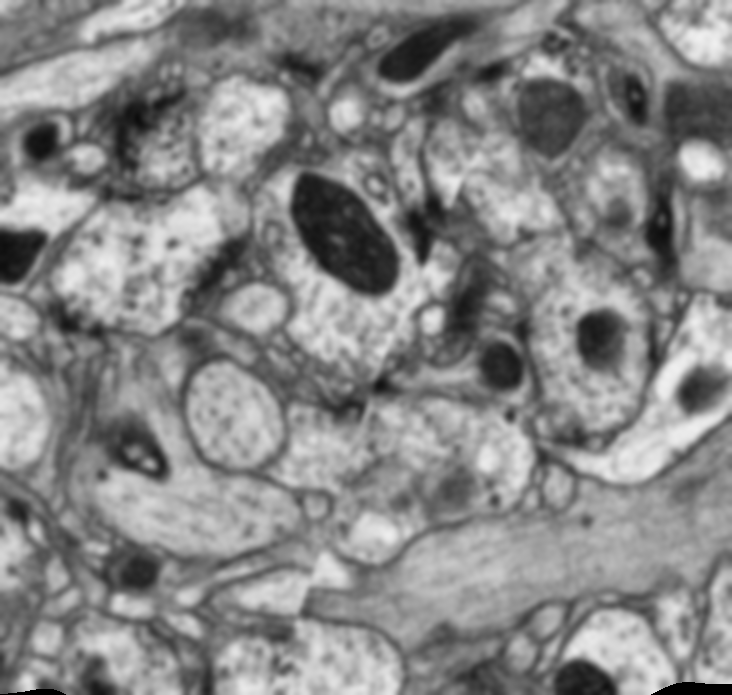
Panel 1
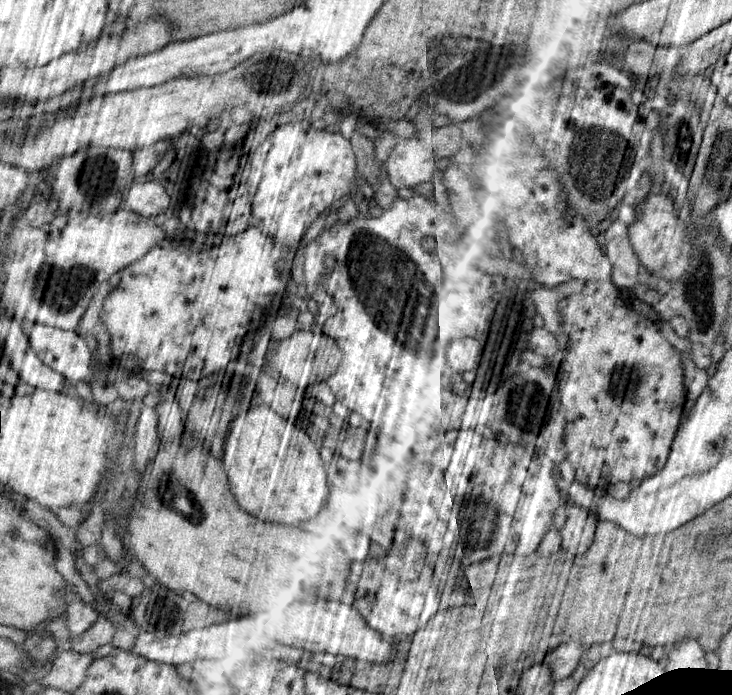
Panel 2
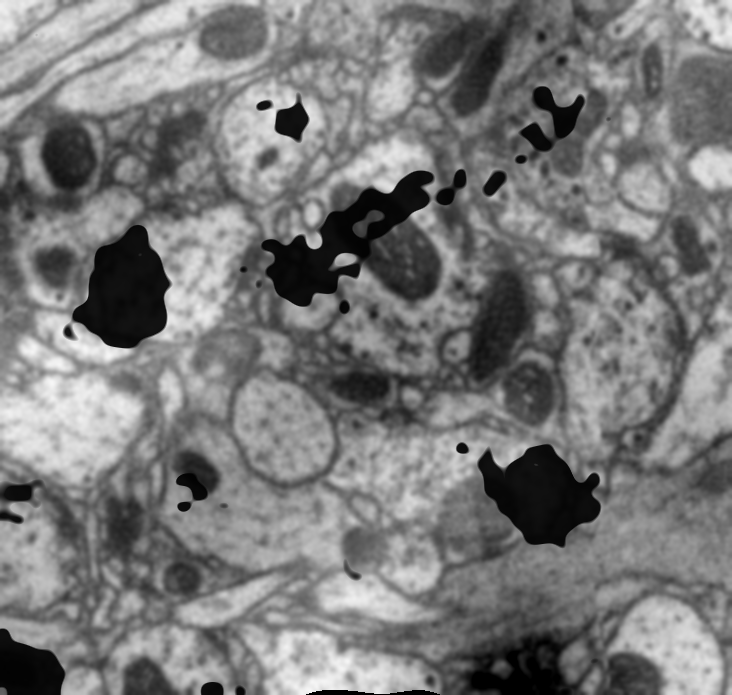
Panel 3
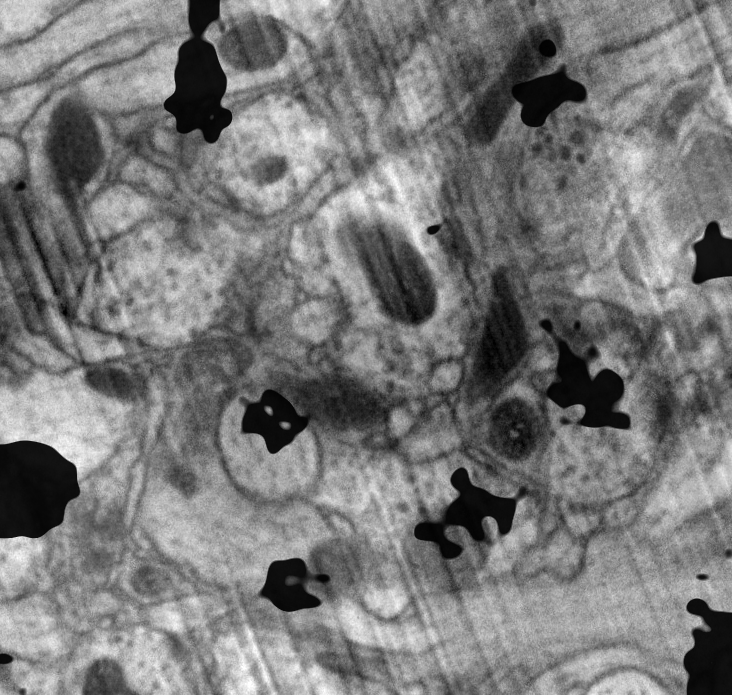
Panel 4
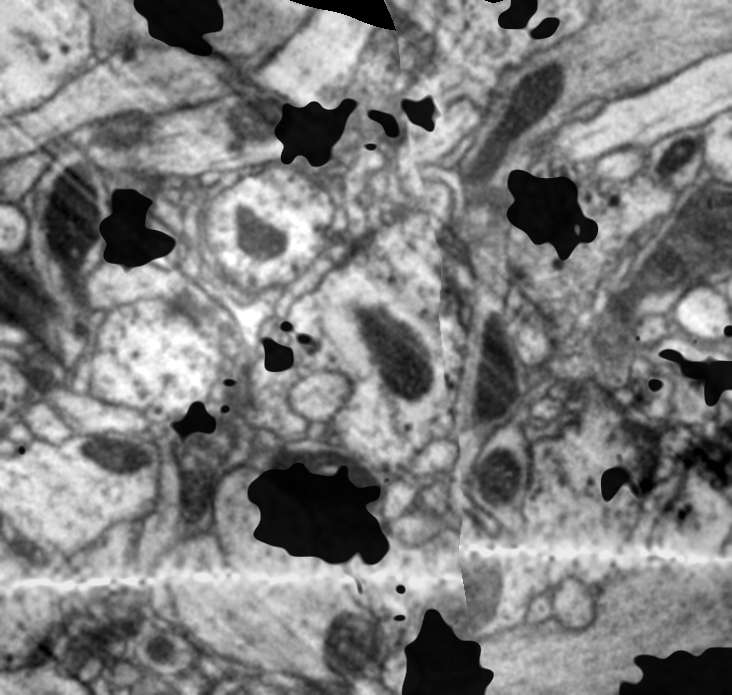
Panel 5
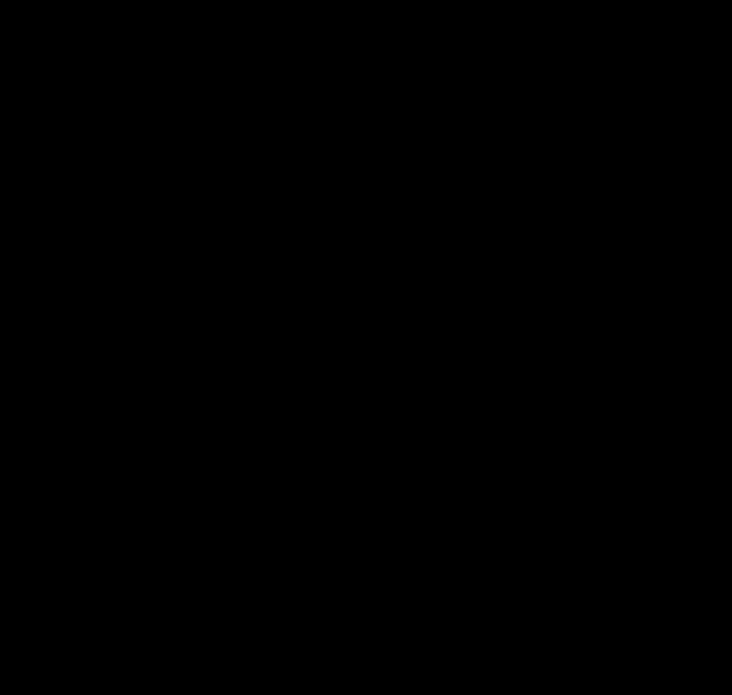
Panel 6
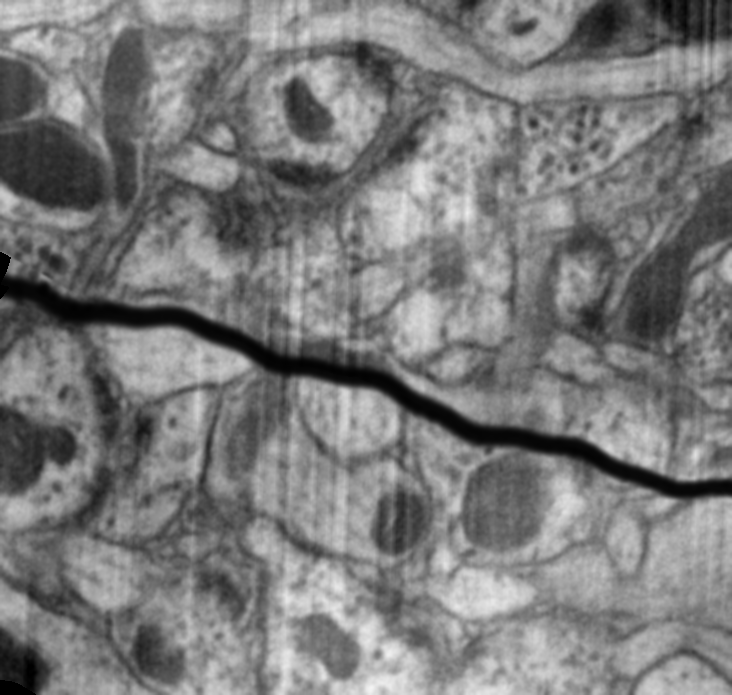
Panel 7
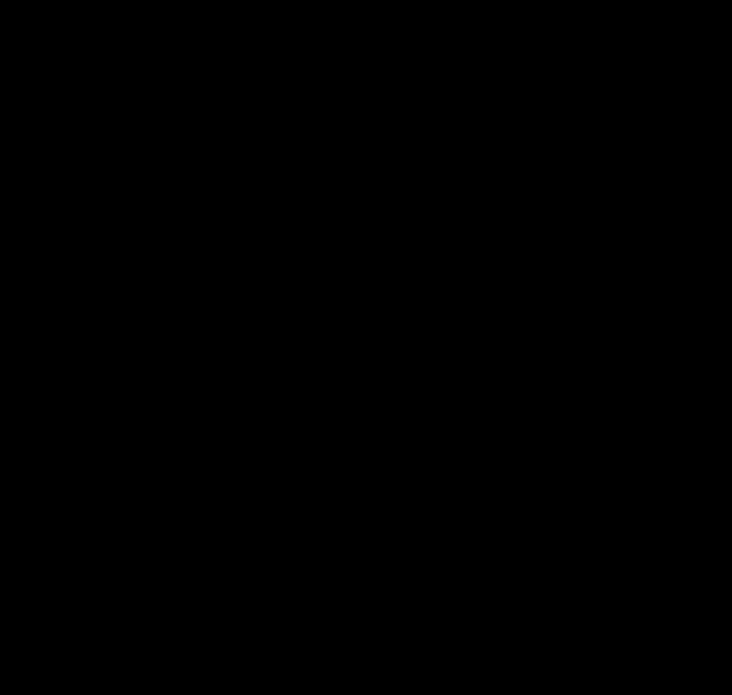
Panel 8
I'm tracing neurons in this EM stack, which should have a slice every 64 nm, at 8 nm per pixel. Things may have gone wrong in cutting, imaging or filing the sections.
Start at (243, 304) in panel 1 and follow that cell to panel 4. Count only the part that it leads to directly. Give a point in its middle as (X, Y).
(314, 323)

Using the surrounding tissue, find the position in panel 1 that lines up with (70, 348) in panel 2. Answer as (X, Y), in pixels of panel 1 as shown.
(23, 315)

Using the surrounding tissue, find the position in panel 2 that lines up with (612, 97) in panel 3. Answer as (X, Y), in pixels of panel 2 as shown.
(641, 152)

